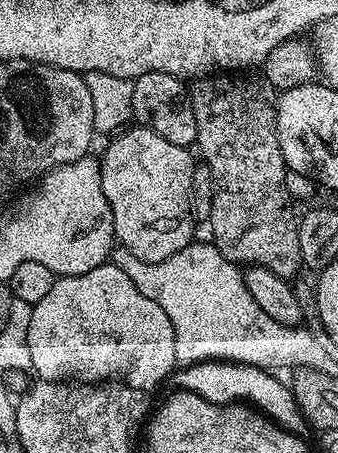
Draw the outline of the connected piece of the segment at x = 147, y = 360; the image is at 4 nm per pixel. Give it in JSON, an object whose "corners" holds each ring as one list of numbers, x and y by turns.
{"corners":[[111,263,94,267,94,271,86,271,82,275,57,277,54,287,50,287,49,293,37,305,32,306,28,339,30,359,32,360,30,369,33,374,35,374,34,372,37,373,35,376,41,381,119,383,121,385,129,385,132,389,149,391,148,389,154,388,155,385,161,384,163,386,178,365,176,352,174,351,174,327,170,323,170,318,167,317,166,311,162,311,162,307,158,307,158,303,154,303,154,299,146,299,146,295,142,295,142,291,138,291,138,287,134,287,130,275,126,275,126,271,122,271,117,265]]}

